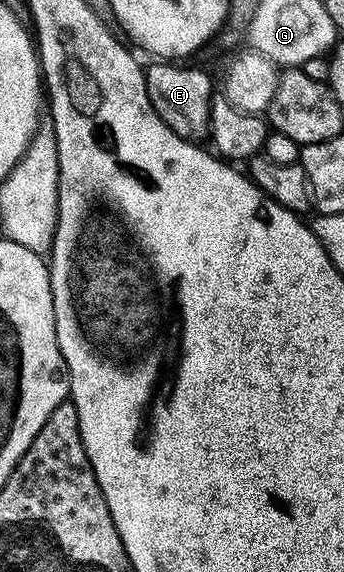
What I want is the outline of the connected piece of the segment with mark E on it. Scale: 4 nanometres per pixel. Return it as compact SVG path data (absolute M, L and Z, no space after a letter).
M151 63L147 65L147 94L157 115L179 137L202 142L211 131L211 77L203 69L186 69L183 63Z

